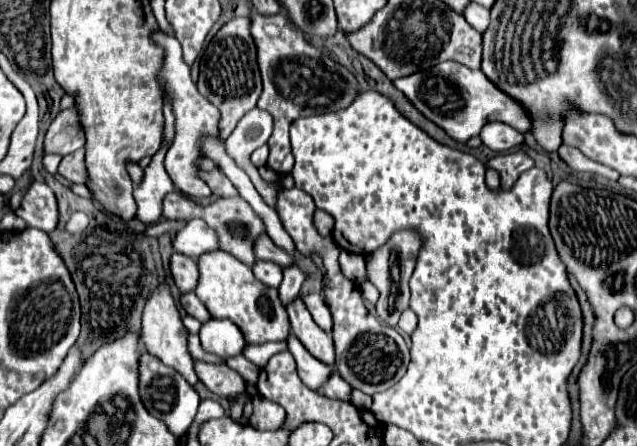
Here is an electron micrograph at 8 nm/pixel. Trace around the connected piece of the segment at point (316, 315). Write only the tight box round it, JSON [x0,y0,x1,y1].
[302,294,332,332]

